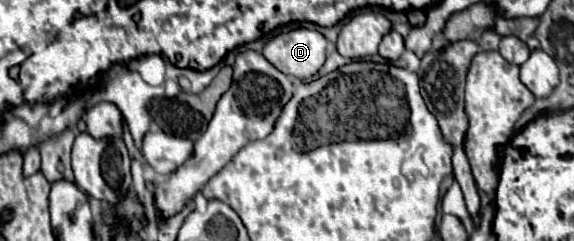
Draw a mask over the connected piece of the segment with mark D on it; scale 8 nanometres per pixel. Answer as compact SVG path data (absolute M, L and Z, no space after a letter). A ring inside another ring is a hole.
M292 29L272 37L264 45L264 57L284 75L296 79L314 77L326 61L328 41L314 29Z

